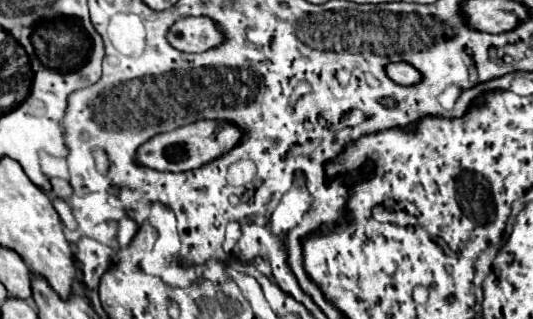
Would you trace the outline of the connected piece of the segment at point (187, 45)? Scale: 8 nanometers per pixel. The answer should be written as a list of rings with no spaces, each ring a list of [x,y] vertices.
[[[187,17],[175,21],[167,33],[167,39],[175,49],[185,53],[203,53],[225,41],[223,31],[209,17]]]

